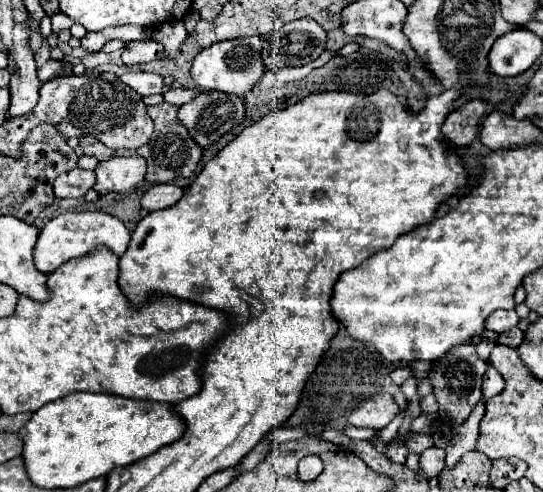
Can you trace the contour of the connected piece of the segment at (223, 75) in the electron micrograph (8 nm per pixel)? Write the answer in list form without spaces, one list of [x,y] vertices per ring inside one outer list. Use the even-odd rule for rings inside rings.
[[[258,36],[252,38],[234,38],[216,42],[208,48],[204,48],[192,62],[192,78],[198,84],[200,90],[220,90],[236,96],[244,96],[264,74],[264,64],[260,58],[262,40]]]

